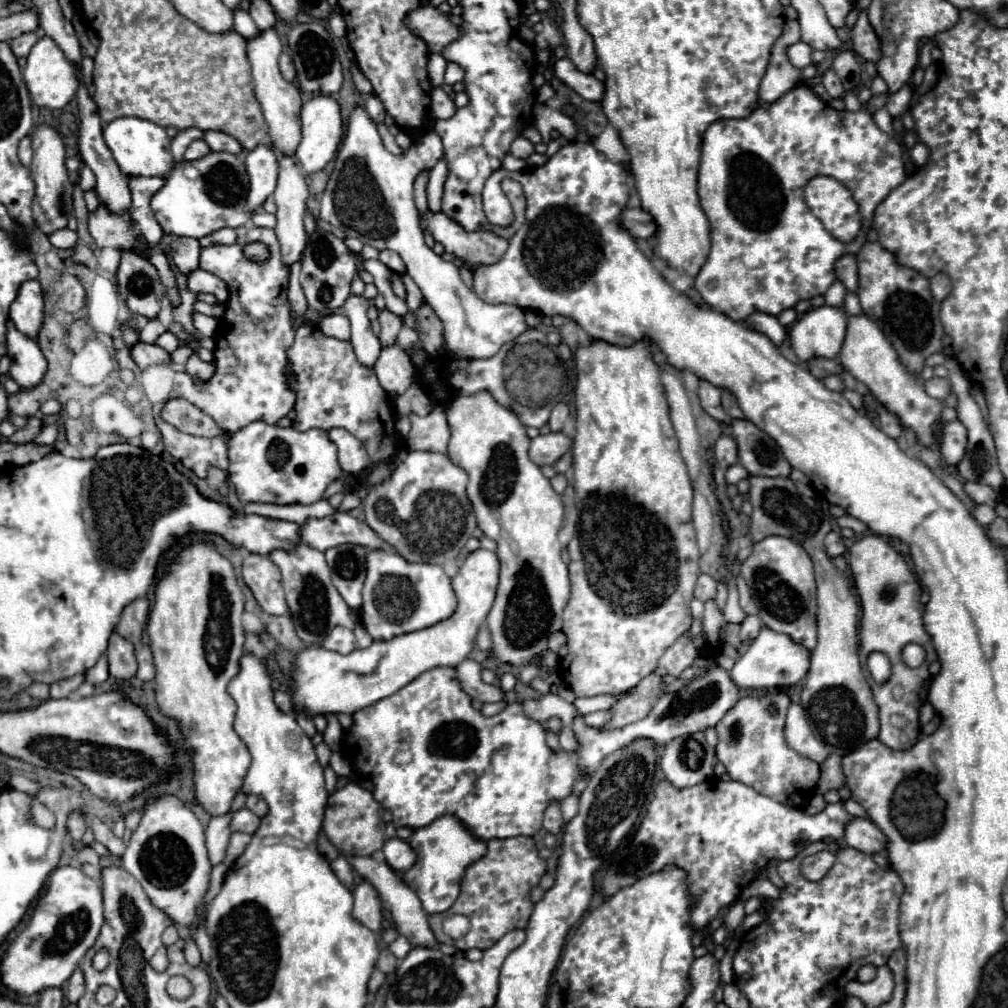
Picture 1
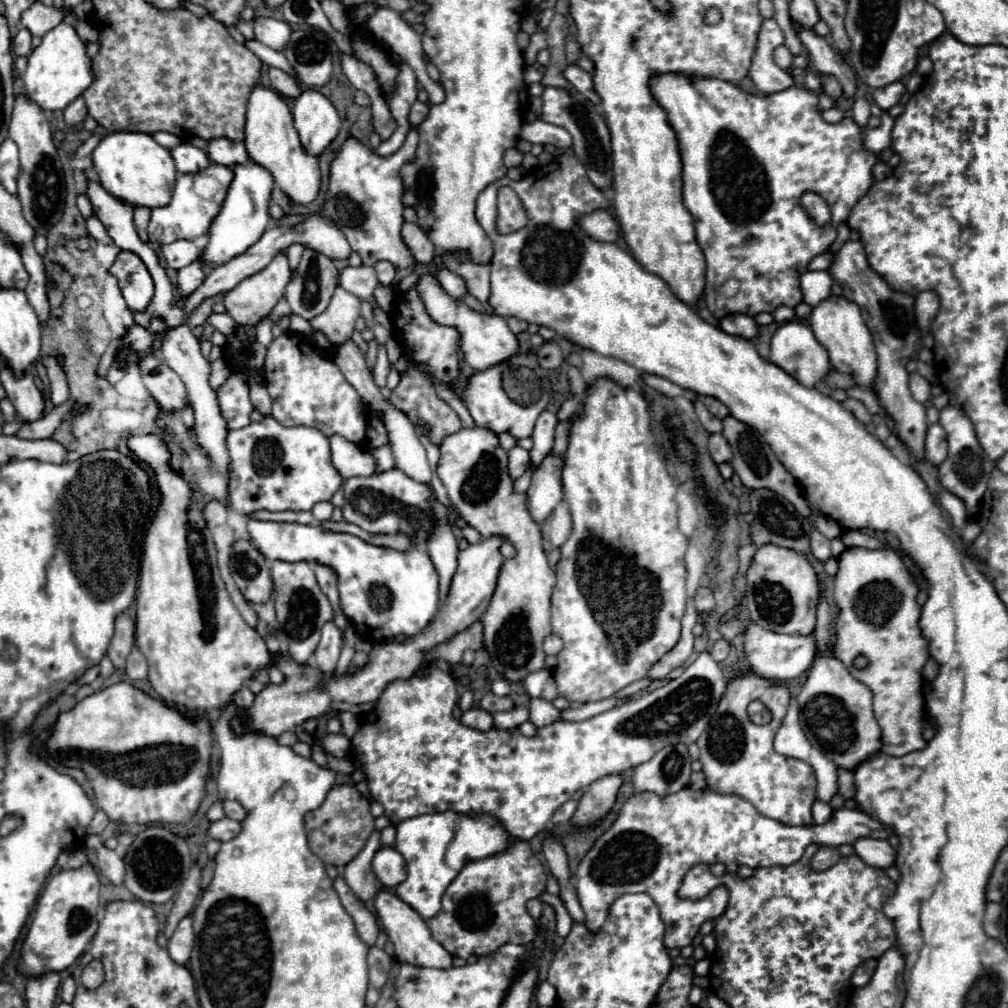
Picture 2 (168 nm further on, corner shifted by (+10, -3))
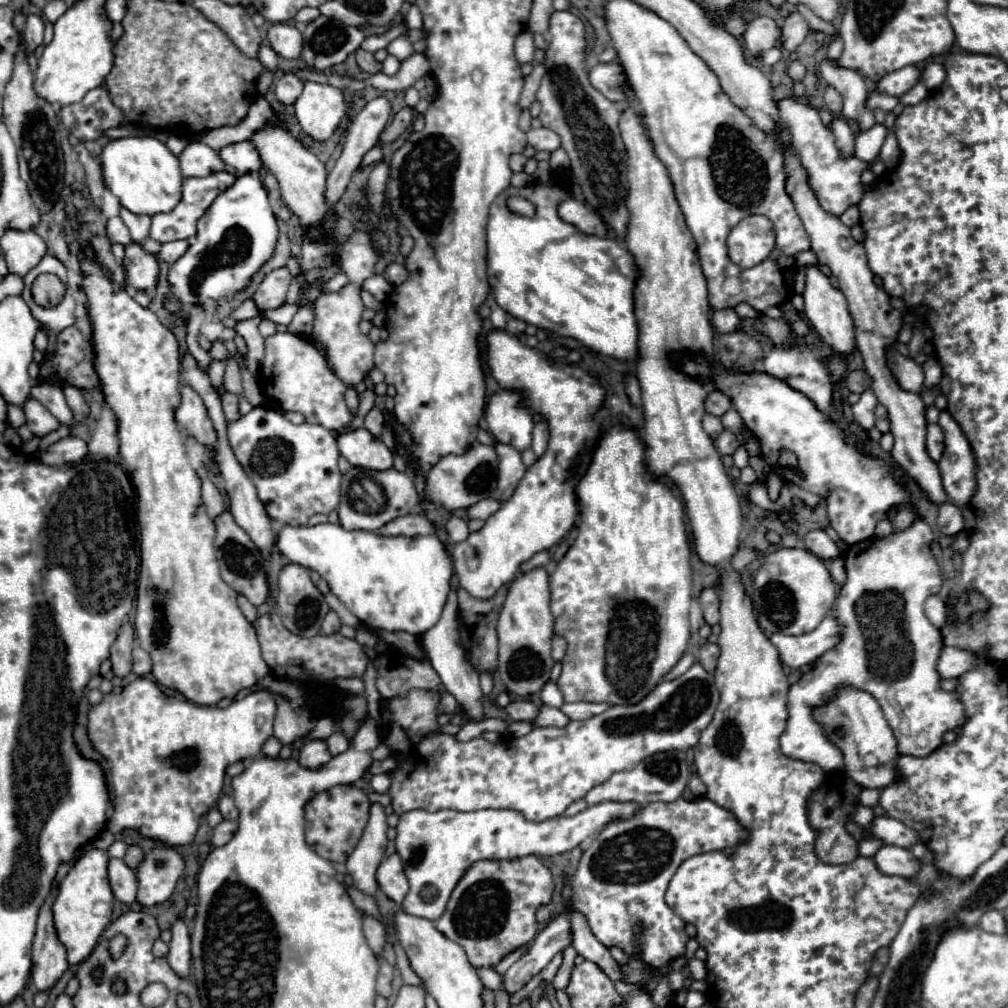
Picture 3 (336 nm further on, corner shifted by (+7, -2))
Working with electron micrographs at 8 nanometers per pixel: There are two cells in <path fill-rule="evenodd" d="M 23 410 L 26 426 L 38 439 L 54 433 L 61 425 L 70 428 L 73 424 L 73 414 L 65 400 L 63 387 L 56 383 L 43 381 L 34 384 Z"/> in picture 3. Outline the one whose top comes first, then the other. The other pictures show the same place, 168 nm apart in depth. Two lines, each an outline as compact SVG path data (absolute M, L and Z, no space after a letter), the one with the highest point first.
M43 381L38 383L38 385L33 385L30 397L38 400L46 410L49 410L61 422L61 425L71 427L71 424L73 424L73 414L65 400L63 387L56 383Z
M31 397L26 400L23 410L26 417L25 424L32 431L33 437L44 438L61 426L61 422L49 410L46 410L38 400Z

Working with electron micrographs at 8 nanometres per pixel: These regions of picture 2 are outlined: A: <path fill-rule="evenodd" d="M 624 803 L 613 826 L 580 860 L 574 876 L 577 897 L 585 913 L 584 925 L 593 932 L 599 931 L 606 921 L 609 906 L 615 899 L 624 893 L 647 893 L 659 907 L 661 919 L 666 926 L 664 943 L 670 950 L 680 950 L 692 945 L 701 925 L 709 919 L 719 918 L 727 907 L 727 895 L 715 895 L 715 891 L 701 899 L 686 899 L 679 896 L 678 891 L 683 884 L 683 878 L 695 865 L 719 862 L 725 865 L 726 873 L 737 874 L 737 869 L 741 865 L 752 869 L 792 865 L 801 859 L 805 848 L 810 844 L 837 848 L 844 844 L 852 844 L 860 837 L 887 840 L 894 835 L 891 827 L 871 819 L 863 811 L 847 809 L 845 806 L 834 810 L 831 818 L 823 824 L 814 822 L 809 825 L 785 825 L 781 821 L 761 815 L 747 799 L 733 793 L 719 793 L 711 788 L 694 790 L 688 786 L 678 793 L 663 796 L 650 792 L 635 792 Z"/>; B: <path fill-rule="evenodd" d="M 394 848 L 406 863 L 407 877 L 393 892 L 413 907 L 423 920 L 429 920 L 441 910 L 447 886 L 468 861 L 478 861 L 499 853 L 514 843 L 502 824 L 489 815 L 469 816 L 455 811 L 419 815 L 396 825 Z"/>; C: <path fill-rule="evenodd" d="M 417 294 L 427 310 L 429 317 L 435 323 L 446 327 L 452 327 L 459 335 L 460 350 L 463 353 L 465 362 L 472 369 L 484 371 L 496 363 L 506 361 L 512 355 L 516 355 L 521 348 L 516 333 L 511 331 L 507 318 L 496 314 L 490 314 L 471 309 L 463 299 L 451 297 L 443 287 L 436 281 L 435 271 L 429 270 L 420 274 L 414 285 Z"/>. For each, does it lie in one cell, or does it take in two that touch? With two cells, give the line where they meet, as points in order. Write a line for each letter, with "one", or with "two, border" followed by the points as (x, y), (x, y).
A: one
B: one
C: one

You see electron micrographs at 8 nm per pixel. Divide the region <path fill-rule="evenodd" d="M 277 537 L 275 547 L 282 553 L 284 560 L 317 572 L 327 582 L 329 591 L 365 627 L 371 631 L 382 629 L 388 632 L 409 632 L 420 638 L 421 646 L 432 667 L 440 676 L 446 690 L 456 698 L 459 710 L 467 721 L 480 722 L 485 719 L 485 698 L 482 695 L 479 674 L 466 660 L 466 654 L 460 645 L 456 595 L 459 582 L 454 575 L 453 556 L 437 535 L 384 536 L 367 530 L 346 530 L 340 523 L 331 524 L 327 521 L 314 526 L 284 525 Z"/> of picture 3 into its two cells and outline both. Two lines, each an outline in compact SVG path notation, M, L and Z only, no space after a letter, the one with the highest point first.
M326 523L314 525L314 526L288 526L284 525L279 532L278 538L276 539L275 547L282 553L284 560L286 562L291 562L304 566L304 568L309 568L311 571L317 572L317 574L322 577L328 584L329 591L333 592L337 598L339 598L344 606L360 620L360 622L370 629L375 631L377 629L382 629L382 631L396 632L403 631L409 632L420 638L423 632L429 630L434 626L440 616L442 615L444 605L448 600L448 595L451 590L451 577L453 577L454 562L451 551L447 551L447 547L442 543L442 540L439 540L438 536L435 534L430 535L417 535L417 536L384 536L382 534L377 534L377 532L371 532L367 530L346 530L340 523Z
M451 577L451 590L448 600L444 605L440 620L426 632L420 635L420 643L426 652L427 658L430 660L435 672L440 676L444 686L459 704L459 710L467 721L480 722L485 719L484 707L485 698L482 695L479 674L466 660L466 654L460 645L460 635L458 630L458 601L456 590L459 587L458 577Z

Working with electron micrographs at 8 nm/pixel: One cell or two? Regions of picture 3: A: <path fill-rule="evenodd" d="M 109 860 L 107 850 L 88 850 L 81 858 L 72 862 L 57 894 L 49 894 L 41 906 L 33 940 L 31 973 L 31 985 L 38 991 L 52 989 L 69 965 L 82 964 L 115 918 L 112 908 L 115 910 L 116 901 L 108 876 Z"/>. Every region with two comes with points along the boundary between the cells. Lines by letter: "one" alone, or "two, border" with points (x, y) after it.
A: two, border (55, 894), (51, 907), (53, 926), (59, 941), (65, 948), (68, 965)

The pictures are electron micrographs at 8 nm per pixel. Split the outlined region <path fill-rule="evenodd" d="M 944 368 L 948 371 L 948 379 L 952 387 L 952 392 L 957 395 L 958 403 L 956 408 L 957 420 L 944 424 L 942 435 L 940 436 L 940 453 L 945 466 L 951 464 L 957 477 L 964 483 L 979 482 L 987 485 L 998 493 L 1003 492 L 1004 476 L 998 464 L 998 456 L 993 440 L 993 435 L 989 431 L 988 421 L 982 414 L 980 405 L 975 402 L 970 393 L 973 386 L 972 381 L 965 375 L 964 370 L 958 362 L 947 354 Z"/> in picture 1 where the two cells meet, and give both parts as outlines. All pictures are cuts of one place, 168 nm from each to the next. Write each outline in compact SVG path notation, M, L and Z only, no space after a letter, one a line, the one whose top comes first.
M951 353L947 354L944 368L948 371L948 379L952 387L952 392L957 395L958 403L956 408L954 408L957 411L957 420L965 426L967 433L965 454L963 459L957 463L954 472L964 483L979 482L979 484L987 485L998 493L1001 493L1004 487L1004 476L998 464L996 447L993 435L989 431L988 421L982 414L980 405L975 402L974 397L970 393L973 383L965 375L964 370L962 370L962 367L954 357L952 357Z
M958 420L944 424L942 435L940 436L940 453L945 466L951 464L955 468L957 463L963 459L967 447L966 428Z

